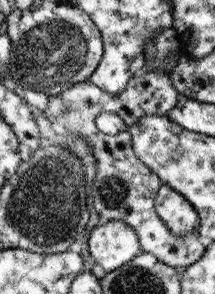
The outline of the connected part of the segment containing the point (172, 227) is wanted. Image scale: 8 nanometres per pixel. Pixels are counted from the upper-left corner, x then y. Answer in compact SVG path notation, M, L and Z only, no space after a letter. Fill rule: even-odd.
M167 184L161 185L155 198L156 215L173 236L184 238L199 226L198 213L190 202Z

